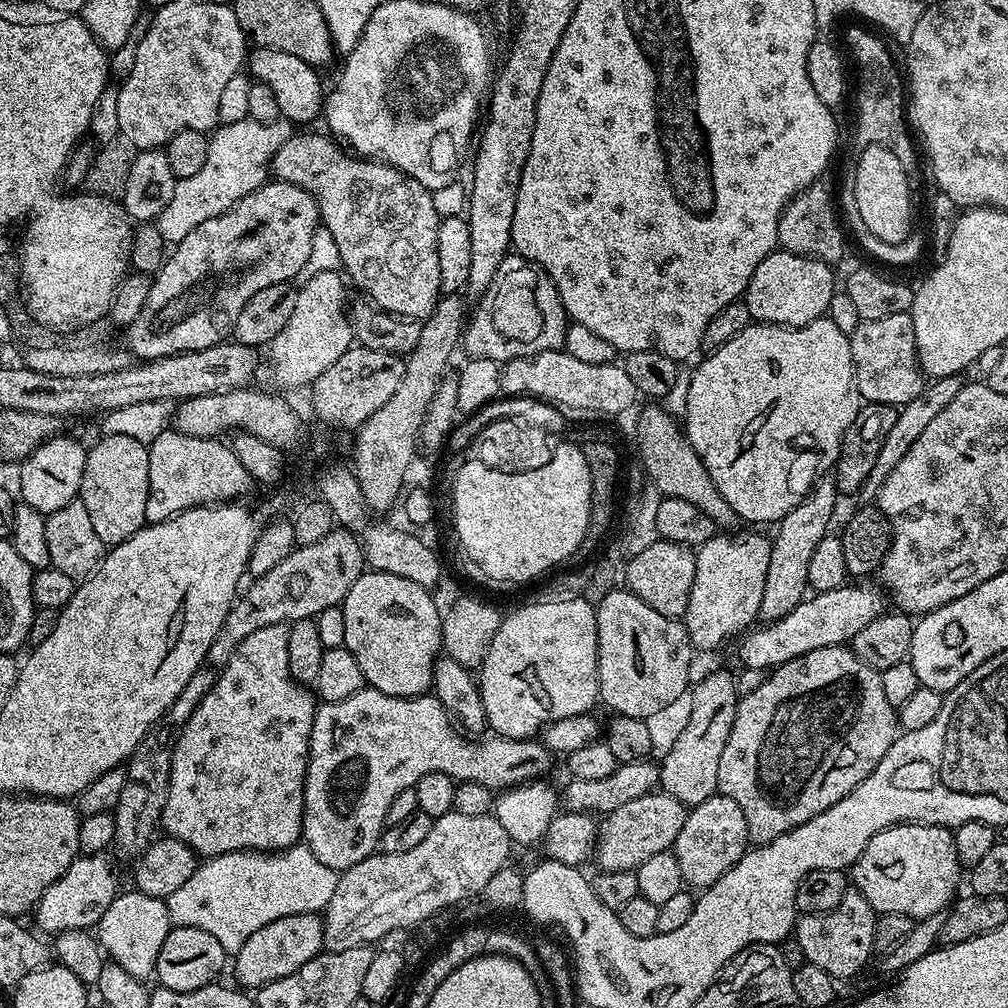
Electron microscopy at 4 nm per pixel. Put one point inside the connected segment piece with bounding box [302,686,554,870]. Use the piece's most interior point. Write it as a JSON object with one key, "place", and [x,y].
{"place":[365,750]}

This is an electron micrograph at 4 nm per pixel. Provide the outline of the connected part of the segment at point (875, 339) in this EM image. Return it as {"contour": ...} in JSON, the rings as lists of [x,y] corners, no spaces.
{"contour":[[[911,312],[890,314],[886,318],[861,320],[848,337],[856,391],[869,404],[902,406],[922,394],[926,377],[916,362],[914,322]]]}

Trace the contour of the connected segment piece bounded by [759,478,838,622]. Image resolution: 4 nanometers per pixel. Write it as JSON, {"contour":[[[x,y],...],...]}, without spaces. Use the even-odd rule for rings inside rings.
{"contour":[[[831,479],[817,480],[816,487],[801,498],[798,506],[790,510],[775,525],[776,536],[771,537],[770,566],[766,566],[766,587],[762,589],[762,606],[759,619],[764,622],[775,622],[786,618],[794,606],[806,599],[809,591],[808,570],[810,558],[823,536],[829,535],[828,523],[832,520],[832,511],[836,508],[838,493]]]}

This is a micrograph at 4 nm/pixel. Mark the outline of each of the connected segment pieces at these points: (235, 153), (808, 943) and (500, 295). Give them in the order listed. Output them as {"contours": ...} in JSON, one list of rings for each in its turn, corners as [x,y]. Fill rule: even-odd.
{"contours":[[[[247,119],[221,125],[211,133],[205,165],[193,177],[176,181],[169,205],[155,220],[165,243],[180,243],[190,230],[217,215],[220,208],[235,203],[267,181],[271,160],[288,136],[281,126]]],[[[849,890],[846,898],[829,912],[810,912],[797,919],[794,938],[802,946],[802,954],[807,963],[822,966],[826,974],[835,976],[837,981],[844,982],[847,976],[860,972],[864,963],[874,956],[874,926],[877,912],[866,902],[862,893]]],[[[509,254],[498,266],[498,274],[490,282],[483,296],[479,297],[476,313],[471,313],[466,327],[462,332],[462,348],[468,351],[471,359],[486,358],[503,362],[513,360],[519,356],[536,356],[540,352],[554,352],[564,347],[566,330],[570,317],[564,311],[562,298],[554,286],[554,282],[543,272],[537,264],[519,254]]]]}

